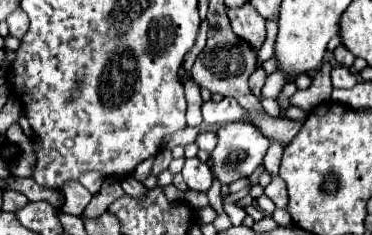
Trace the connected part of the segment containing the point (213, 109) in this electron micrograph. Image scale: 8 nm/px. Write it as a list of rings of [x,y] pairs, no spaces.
[[[225,97],[215,103],[209,100],[202,104],[203,121],[209,125],[225,125],[231,121],[251,121],[249,111],[241,109],[241,105],[233,97]]]

